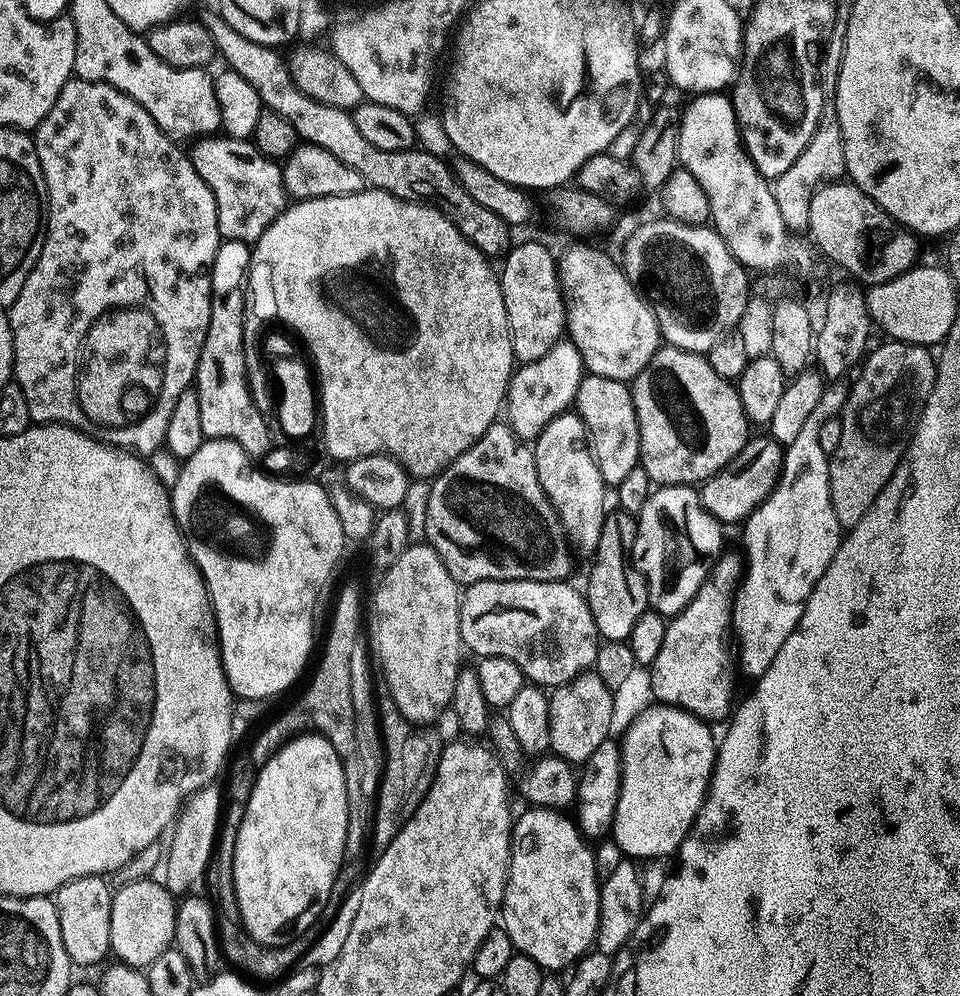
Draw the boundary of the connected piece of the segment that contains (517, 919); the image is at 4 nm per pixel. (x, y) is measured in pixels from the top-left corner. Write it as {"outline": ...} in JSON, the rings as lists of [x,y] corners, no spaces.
{"outline":[[[535,806],[527,809],[515,817],[512,825],[512,842],[508,850],[508,874],[504,877],[504,894],[502,903],[504,903],[504,920],[502,927],[510,934],[510,942],[513,949],[521,956],[534,958],[538,966],[547,970],[549,973],[556,972],[559,968],[567,969],[569,966],[576,964],[585,953],[589,951],[596,943],[596,931],[598,930],[598,918],[600,917],[600,885],[601,881],[596,880],[596,860],[592,857],[592,852],[588,849],[585,837],[582,835],[575,819],[568,820],[563,811],[555,808],[538,808]]]}

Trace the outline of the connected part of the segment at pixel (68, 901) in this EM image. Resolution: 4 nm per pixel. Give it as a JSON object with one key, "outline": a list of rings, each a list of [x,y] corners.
{"outline":[[[83,876],[66,882],[54,893],[54,903],[58,914],[58,926],[62,930],[62,946],[77,969],[88,968],[109,959],[112,951],[110,942],[110,910],[113,889],[108,889],[104,876]]]}

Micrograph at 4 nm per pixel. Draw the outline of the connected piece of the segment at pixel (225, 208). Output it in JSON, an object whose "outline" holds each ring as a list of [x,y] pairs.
{"outline":[[[208,134],[197,139],[195,143],[197,144],[193,146],[192,152],[190,148],[190,159],[194,170],[198,170],[202,182],[206,182],[206,186],[214,194],[218,230],[221,237],[224,240],[254,242],[276,221],[277,216],[286,207],[284,174],[281,165],[271,160],[269,156],[262,155],[256,149],[255,144],[247,140],[234,140],[220,134]]]}

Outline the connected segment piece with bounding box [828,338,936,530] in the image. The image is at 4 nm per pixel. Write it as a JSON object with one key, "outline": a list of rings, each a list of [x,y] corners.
{"outline":[[[891,338],[883,342],[885,344],[867,353],[860,377],[851,383],[842,413],[842,442],[838,442],[838,450],[830,453],[828,462],[830,502],[844,530],[855,530],[864,523],[864,516],[872,508],[873,502],[880,498],[890,478],[896,475],[897,466],[904,459],[905,452],[909,451],[912,432],[920,422],[920,413],[927,409],[928,397],[933,395],[936,386],[936,360],[925,345],[907,344]]]}

